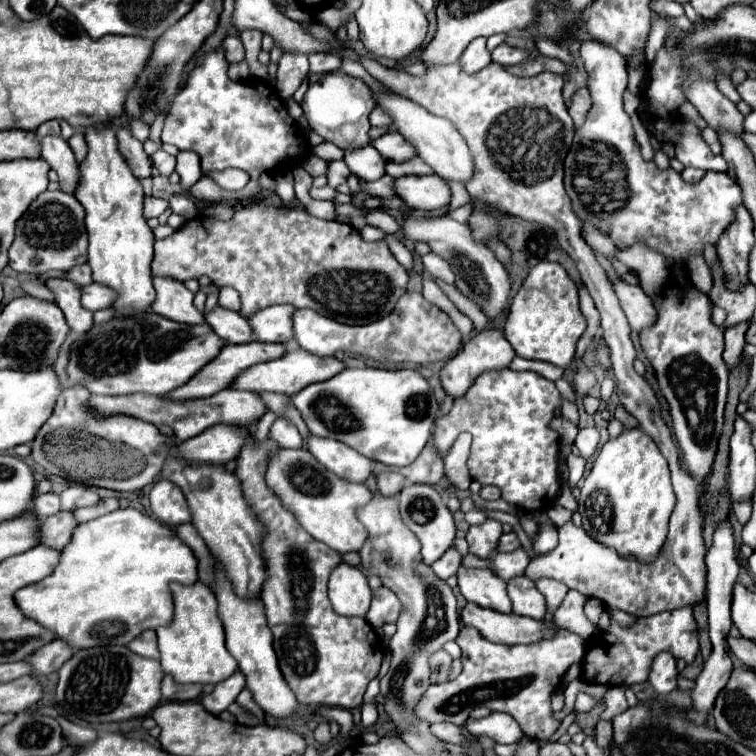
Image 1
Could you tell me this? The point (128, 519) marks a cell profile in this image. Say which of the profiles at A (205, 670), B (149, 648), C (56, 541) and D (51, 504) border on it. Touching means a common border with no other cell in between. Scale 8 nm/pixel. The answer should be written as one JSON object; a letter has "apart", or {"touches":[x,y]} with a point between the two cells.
{"A":{"touches":[173,600]},"B":{"touches":[139,634]},"C":{"touches":[70,537]},"D":"apart"}

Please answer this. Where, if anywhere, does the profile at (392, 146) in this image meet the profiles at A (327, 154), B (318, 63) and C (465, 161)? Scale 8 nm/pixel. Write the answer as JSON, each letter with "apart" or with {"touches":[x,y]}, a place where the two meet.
{"A":"apart","B":"apart","C":{"touches":[407,139]}}

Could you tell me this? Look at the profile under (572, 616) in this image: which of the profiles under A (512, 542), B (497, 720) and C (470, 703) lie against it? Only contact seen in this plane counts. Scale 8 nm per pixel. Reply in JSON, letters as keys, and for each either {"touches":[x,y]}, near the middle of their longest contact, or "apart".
{"A":"apart","B":"apart","C":{"touches":[573,632]}}

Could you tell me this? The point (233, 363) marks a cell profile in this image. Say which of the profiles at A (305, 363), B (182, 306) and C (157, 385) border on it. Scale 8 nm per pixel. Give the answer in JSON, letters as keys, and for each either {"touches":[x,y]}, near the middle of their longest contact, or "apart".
{"A":{"touches":[256,365]},"B":"apart","C":{"touches":[196,373]}}

